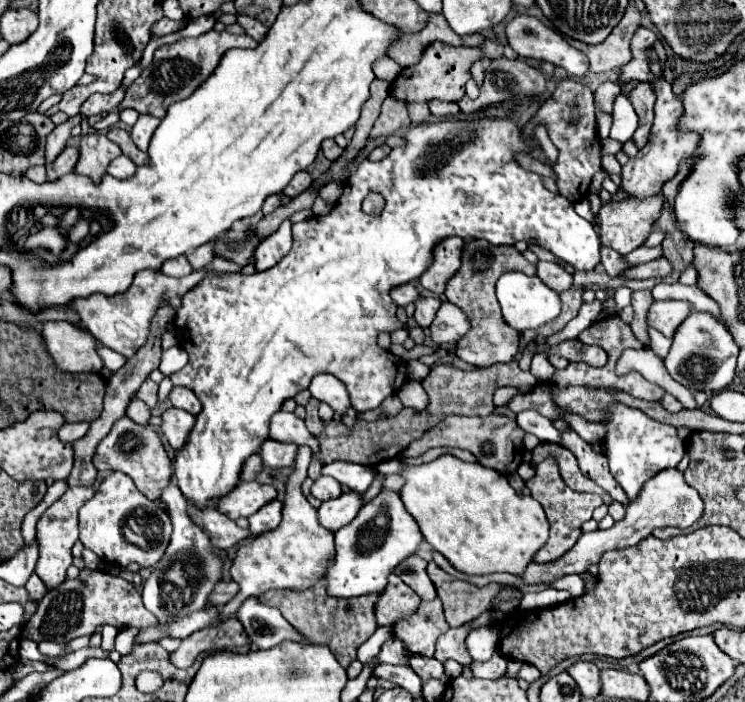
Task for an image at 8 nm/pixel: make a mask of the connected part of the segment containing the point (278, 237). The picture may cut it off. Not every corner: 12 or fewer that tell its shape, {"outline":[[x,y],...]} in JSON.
{"outline":[[290,221],[254,253],[256,271],[274,267],[292,247]]}

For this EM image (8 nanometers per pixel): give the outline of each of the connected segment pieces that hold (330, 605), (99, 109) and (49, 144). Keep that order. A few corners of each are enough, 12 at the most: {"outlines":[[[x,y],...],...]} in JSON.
{"outlines":[[[272,589],[258,601],[280,609],[342,667],[378,629],[376,593],[334,599],[312,589]],[[124,87],[110,95],[90,95],[80,113],[84,117],[110,113],[124,99]],[[80,114],[50,133],[46,141],[46,163],[62,153],[72,127],[79,125]]]}

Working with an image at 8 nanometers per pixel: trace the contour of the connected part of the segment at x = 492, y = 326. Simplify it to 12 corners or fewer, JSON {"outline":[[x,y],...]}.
{"outline":[[470,241],[448,301],[468,315],[456,355],[474,367],[508,363],[520,333],[498,311],[506,271],[534,277],[516,247]]}

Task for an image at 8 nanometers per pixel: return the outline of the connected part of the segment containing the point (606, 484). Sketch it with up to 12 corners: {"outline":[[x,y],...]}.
{"outline":[[576,431],[562,443],[576,455],[586,477],[614,501],[630,503],[612,477],[604,453],[592,451]]}

